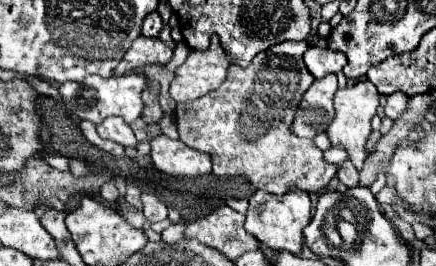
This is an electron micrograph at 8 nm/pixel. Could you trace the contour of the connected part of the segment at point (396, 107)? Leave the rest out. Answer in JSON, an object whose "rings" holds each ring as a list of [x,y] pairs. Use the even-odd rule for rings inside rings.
{"rings":[[[390,94],[390,96],[388,96],[388,102],[386,102],[386,106],[384,106],[386,118],[398,120],[398,118],[404,114],[406,104],[408,104],[406,96],[402,96],[402,94]]]}

